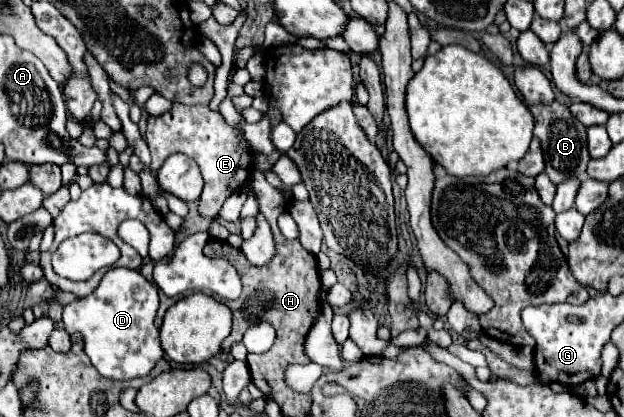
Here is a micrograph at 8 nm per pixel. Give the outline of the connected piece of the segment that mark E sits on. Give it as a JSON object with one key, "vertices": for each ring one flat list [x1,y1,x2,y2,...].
{"vertices":[[174,102,172,110,158,116,158,118,148,118,148,126,146,126,146,134,144,134,148,148,150,148,150,156,152,156,152,172,156,172,164,160,174,154,174,152,182,152,190,158,196,160,196,164,200,166,200,172,204,176,204,190,202,196,198,198,198,212,200,216,212,220,210,224,210,236,218,238,218,240,226,240,230,236,230,232,216,222,218,212,222,208,222,204,226,202,228,196,232,196,242,184,248,182,250,176,250,168,252,168,252,150,250,148,242,148,242,134,228,126,222,118,220,112,212,112,206,104,202,106,184,106,180,102]]}

